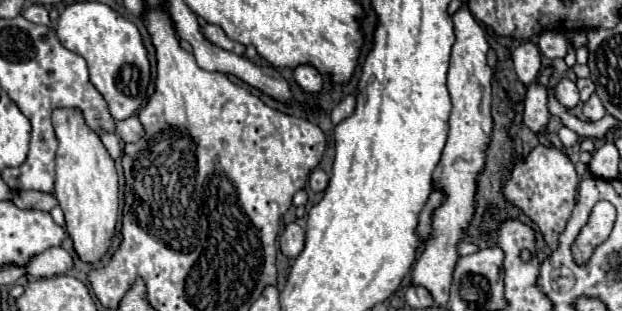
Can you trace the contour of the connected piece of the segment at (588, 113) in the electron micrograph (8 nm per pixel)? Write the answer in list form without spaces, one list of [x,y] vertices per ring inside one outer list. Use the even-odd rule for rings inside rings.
[[[595,93],[583,103],[583,115],[589,121],[599,121],[605,115],[605,107],[603,107],[603,103],[599,101],[599,97]]]

